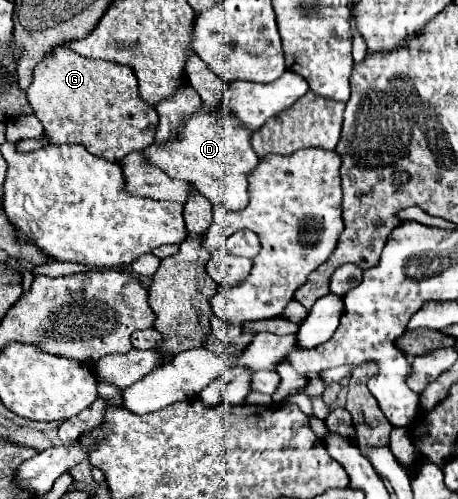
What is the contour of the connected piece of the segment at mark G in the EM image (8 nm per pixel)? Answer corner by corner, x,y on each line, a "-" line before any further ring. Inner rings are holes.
57,46
33,68
27,102
45,128
49,144
81,144
93,156
121,162
129,152
153,144
159,116
139,98
137,78
129,66
87,60
69,48

